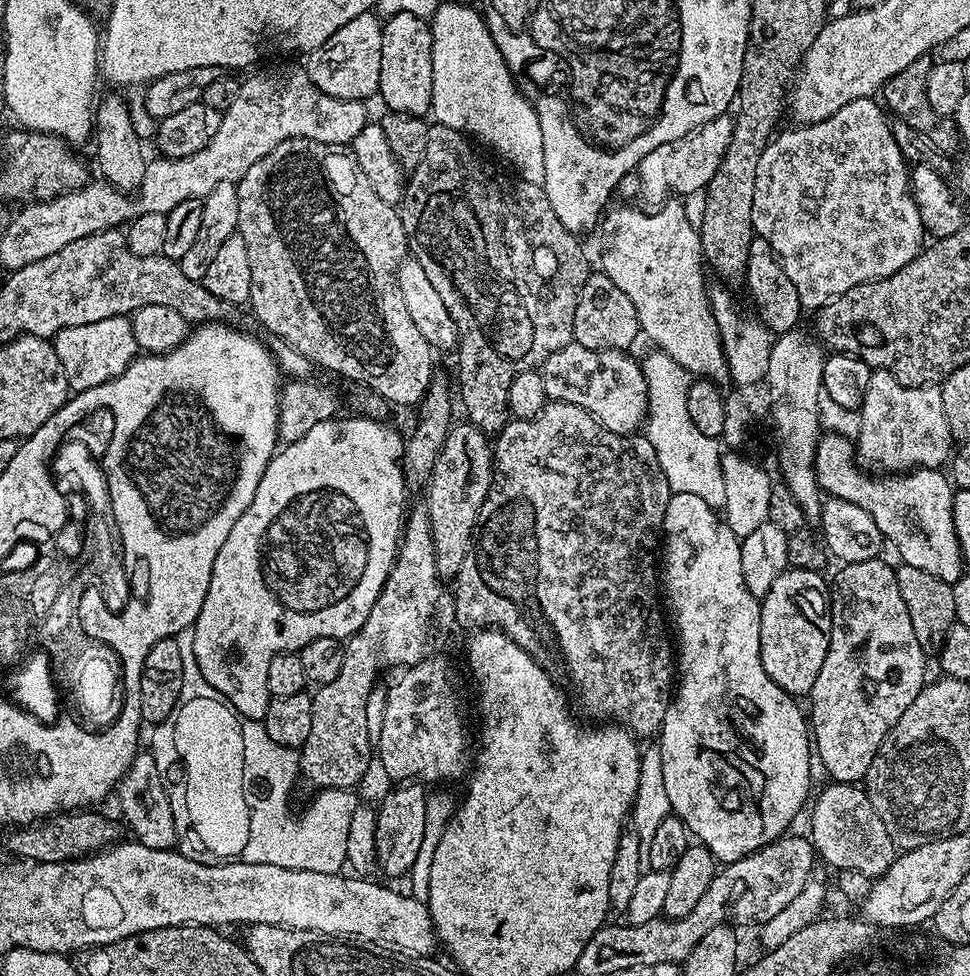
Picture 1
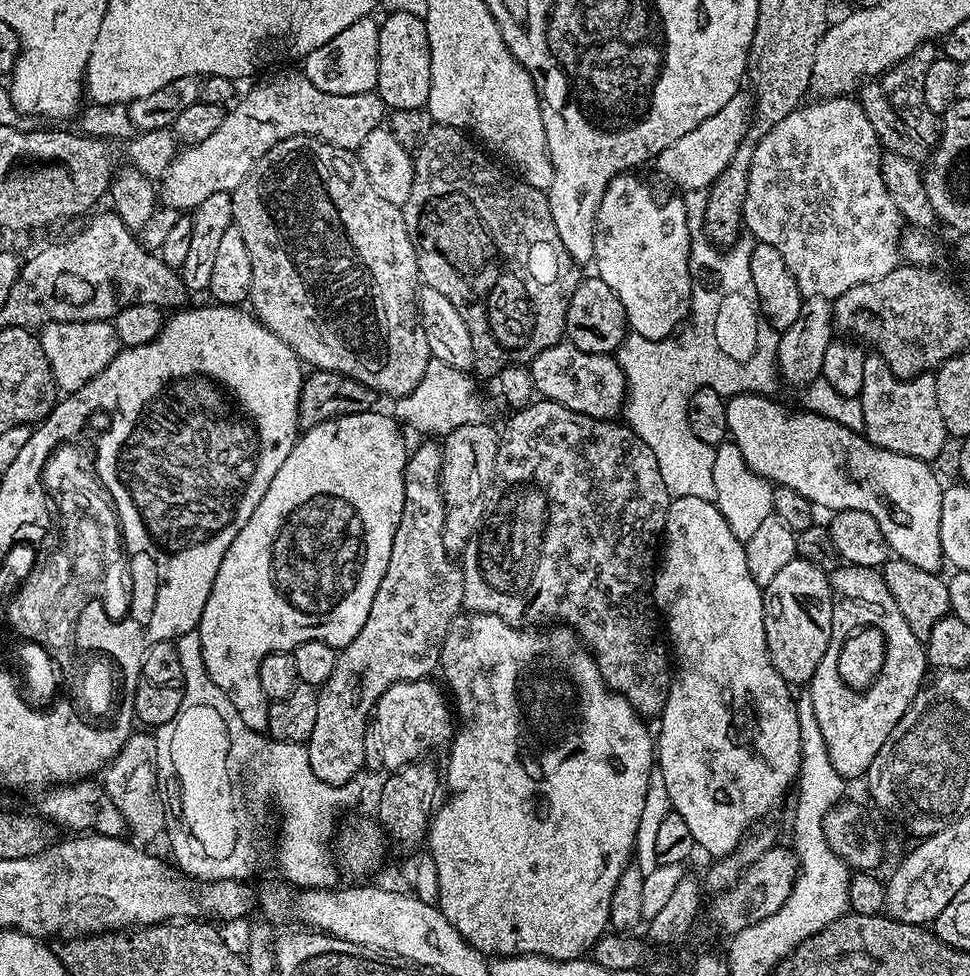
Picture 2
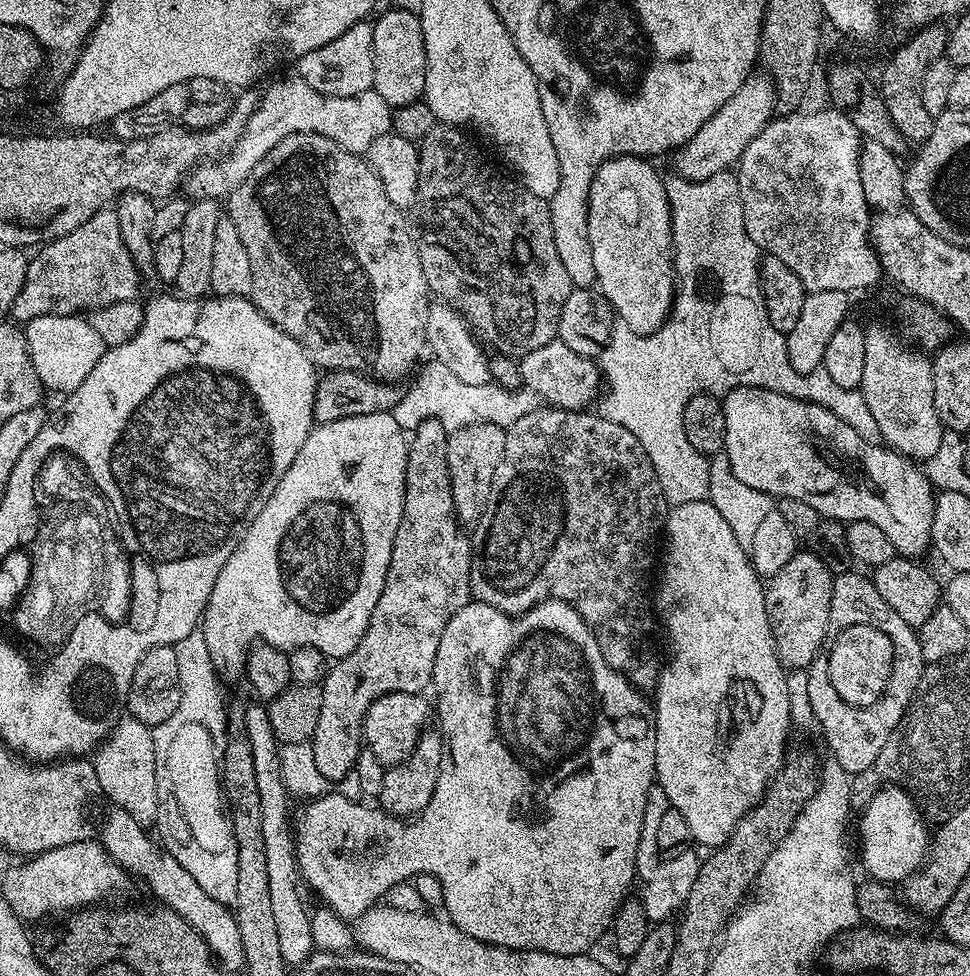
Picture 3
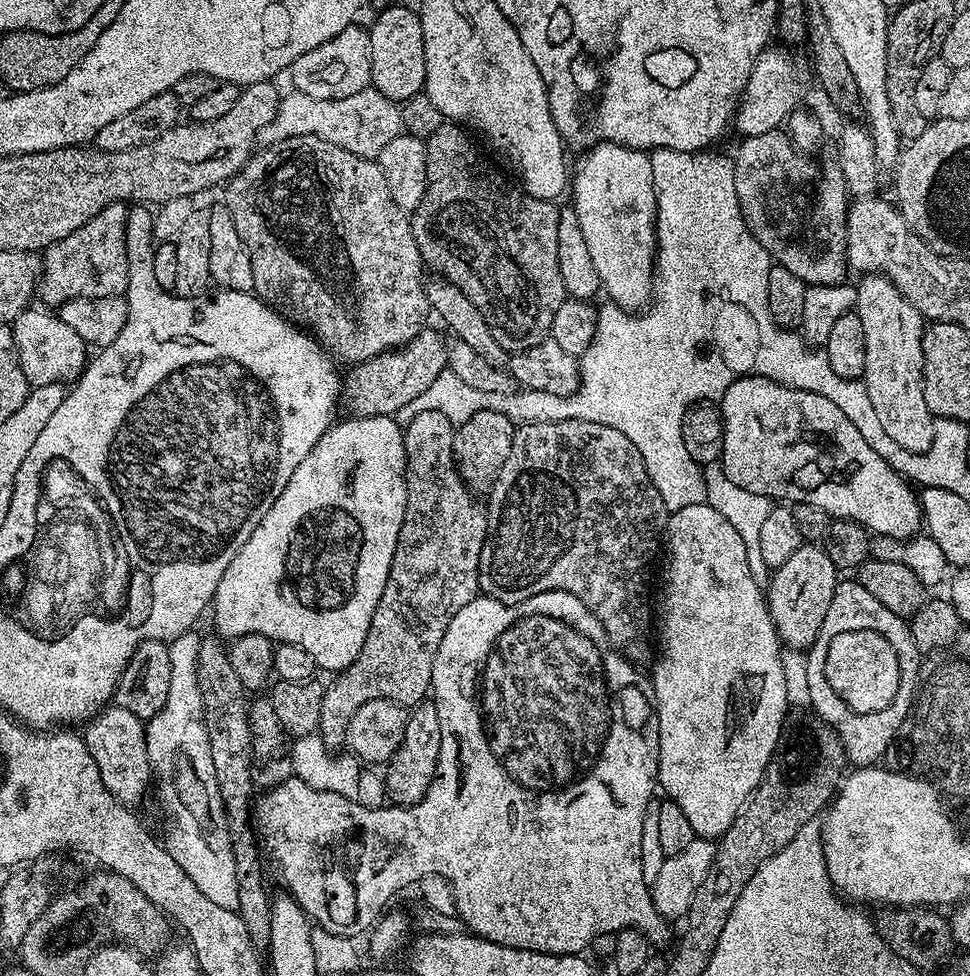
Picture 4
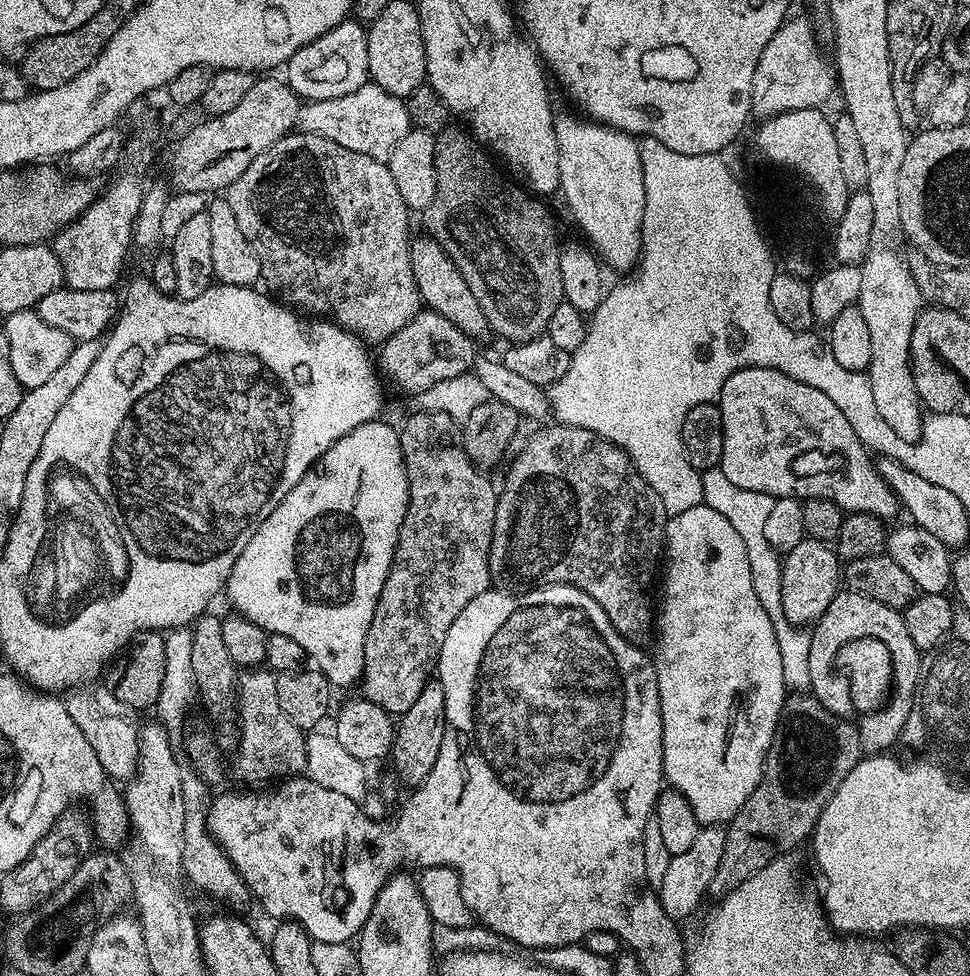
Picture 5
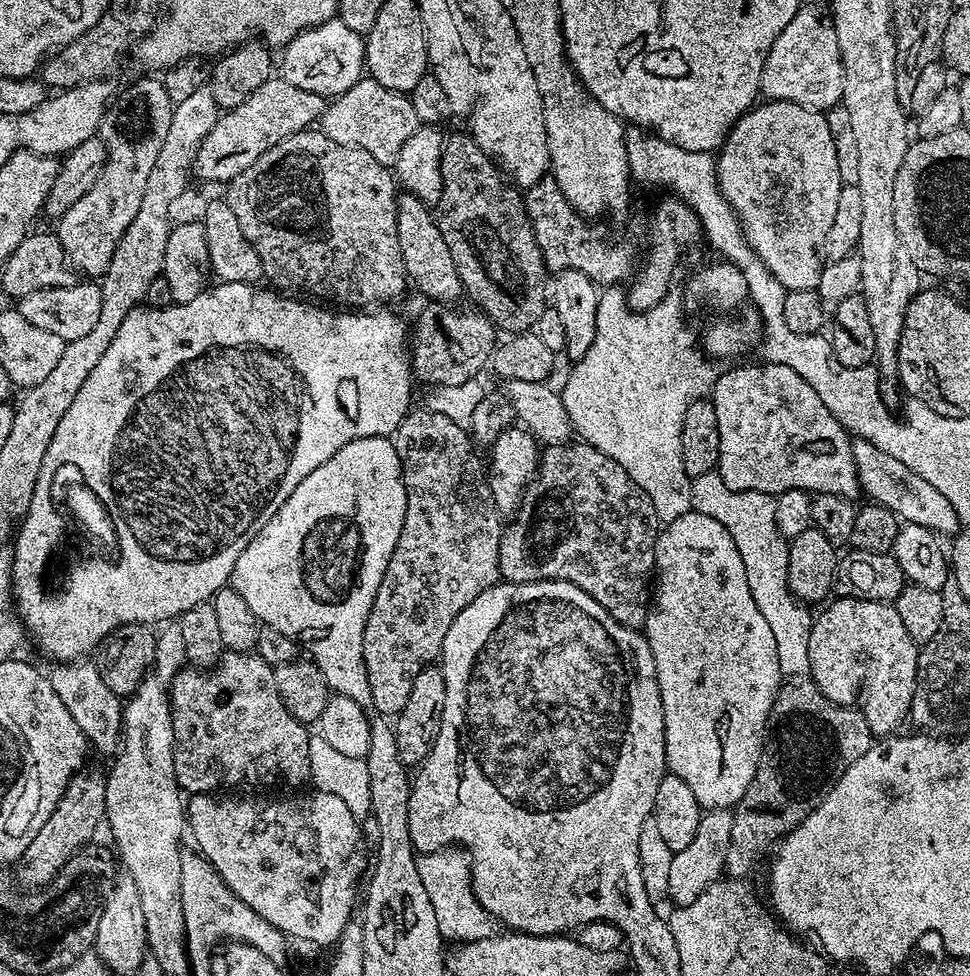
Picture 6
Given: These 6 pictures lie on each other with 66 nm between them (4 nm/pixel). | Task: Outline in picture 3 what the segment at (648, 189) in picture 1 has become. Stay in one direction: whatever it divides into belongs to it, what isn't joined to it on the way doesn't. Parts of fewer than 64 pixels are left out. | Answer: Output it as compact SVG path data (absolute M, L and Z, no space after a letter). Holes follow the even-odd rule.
M753 74L738 86L734 98L726 102L712 117L710 122L694 134L683 144L675 149L676 156L675 175L684 176L687 180L705 180L719 172L727 172L740 163L740 155L758 138L758 134L777 115L776 110L776 85L772 77L767 74ZM760 75L760 76L759 76Z

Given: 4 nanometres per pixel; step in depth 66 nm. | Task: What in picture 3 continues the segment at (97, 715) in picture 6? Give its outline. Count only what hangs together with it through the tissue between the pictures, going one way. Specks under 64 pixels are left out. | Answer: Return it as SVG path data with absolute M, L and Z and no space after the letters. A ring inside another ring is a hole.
M121 717L119 723L97 747L92 761L95 773L98 774L98 782L108 799L126 810L145 828L155 825L159 797L156 790L156 750L152 728L132 717Z

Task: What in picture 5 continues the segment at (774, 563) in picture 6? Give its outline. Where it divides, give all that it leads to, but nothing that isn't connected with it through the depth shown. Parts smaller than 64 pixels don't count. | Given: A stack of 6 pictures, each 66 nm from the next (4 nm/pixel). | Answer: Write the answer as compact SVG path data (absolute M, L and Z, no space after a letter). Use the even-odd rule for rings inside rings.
M719 466L709 468L703 473L704 504L710 510L718 510L730 526L746 542L746 554L750 557L750 578L754 582L754 594L758 594L758 602L762 602L762 610L770 614L770 622L774 626L774 634L778 638L778 654L782 654L782 678L785 689L800 694L811 689L810 682L810 642L812 633L807 627L791 624L782 610L782 556L766 540L766 517L770 515L773 497L762 494L758 490L742 490L742 486L734 486L726 474L722 474Z

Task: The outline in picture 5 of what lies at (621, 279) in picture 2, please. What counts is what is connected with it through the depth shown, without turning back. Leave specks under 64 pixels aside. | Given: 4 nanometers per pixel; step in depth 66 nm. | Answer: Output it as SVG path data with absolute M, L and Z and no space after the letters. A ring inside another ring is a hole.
M576 116L555 117L560 175L559 195L564 195L564 204L568 207L569 214L576 219L577 226L584 231L583 239L590 245L592 252L607 267L609 264L614 271L624 272L620 274L631 273L639 265L640 250L644 247L642 224L646 210L646 190L640 145L637 137L630 136L627 132L619 132L616 128L607 128L604 124Z

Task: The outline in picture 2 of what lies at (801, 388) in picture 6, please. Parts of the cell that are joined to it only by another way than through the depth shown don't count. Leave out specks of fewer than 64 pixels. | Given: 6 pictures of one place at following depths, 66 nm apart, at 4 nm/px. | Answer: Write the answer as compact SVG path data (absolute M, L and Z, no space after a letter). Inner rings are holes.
M741 392L738 396L733 396L727 401L728 405L728 430L730 433L731 443L738 446L738 450L742 452L742 458L746 458L746 466L750 466L754 470L754 474L758 474L763 480L771 480L773 485L789 488L790 490L798 490L798 494L802 494L802 498L806 498L817 509L829 508L829 513L835 514L845 512L846 510L862 510L866 514L870 514L870 518L874 518L874 522L878 522L878 530L882 530L882 534L886 538L889 549L899 559L910 562L914 566L920 567L921 570L930 570L934 573L941 571L940 564L945 563L944 550L940 541L940 523L942 522L942 494L945 485L940 484L940 480L936 477L936 472L932 469L933 465L927 460L919 460L913 456L906 454L898 454L891 452L885 448L879 448L876 444L870 443L867 436L855 432L854 430L846 430L846 426L842 426L838 422L834 422L825 416L819 416L817 412L801 410L801 412L791 412L788 408L783 408L780 404L772 401L773 397L768 394L757 394L754 392Z

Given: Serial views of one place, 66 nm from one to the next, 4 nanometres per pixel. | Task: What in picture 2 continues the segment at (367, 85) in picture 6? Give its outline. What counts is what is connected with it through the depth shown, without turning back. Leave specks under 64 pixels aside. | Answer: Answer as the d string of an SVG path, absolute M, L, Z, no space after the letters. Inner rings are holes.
M300 70L276 72L242 96L225 111L222 126L210 138L177 151L158 184L158 200L163 207L195 210L213 194L233 192L256 163L286 138L316 136L339 148L359 150L362 142L386 120L385 106L375 91L326 94Z

